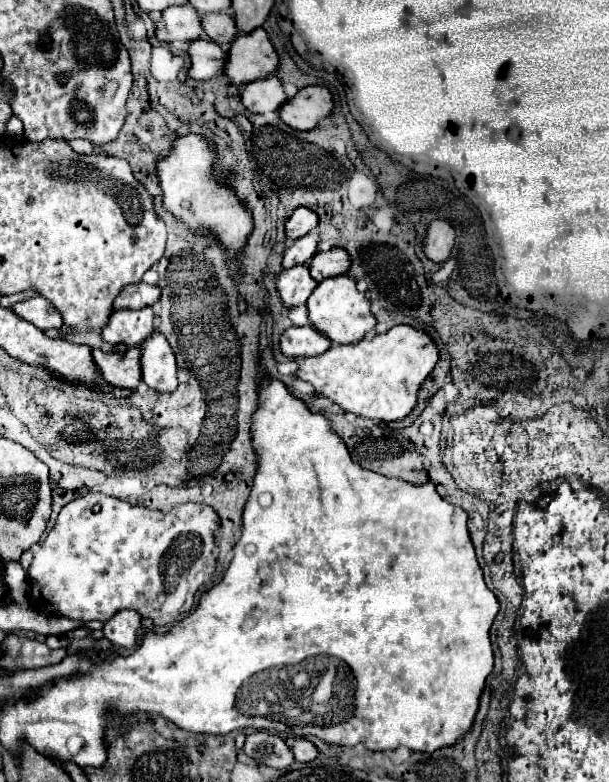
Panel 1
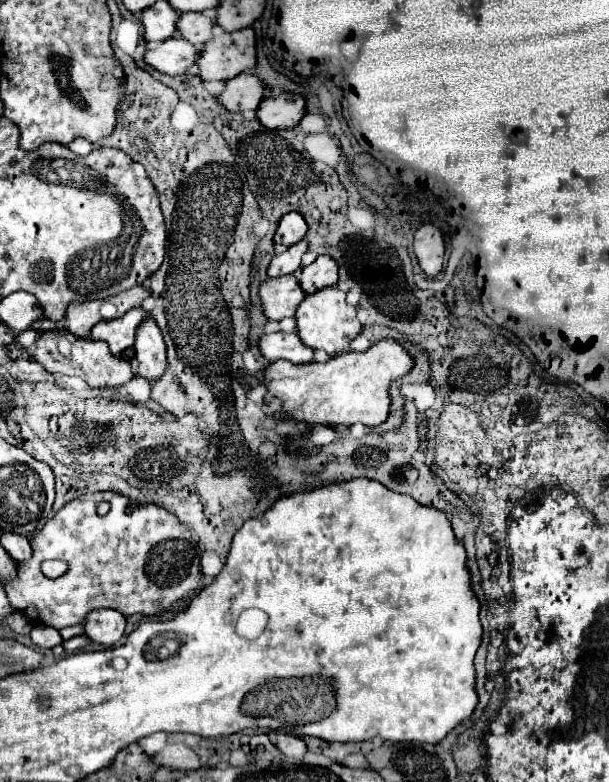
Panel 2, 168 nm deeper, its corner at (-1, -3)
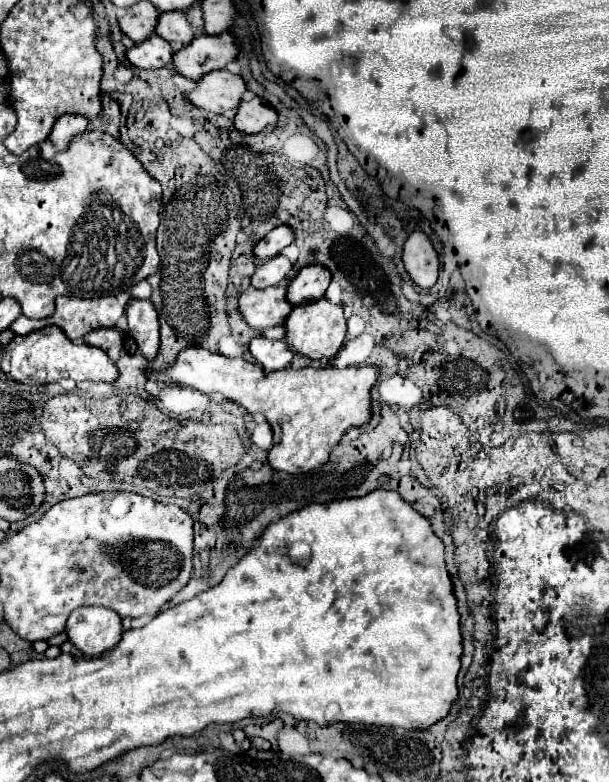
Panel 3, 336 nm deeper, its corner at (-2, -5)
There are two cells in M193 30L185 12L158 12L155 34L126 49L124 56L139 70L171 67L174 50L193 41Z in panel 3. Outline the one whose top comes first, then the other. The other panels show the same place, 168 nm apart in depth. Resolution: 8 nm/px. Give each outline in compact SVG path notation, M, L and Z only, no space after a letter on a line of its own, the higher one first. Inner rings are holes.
M183 11L158 12L155 34L164 41L168 41L173 48L187 46L194 39L192 26L186 20Z
M153 34L147 39L135 43L131 49L126 49L125 58L131 65L140 69L160 69L171 67L175 48L159 38L159 35Z

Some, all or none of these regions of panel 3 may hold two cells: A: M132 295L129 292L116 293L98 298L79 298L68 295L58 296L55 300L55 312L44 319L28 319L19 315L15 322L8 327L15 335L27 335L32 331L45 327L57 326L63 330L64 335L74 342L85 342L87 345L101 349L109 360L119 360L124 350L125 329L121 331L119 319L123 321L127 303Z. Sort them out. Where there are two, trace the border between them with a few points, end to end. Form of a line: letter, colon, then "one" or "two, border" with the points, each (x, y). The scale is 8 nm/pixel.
A: two, border (119, 325), (96, 328), (89, 331), (81, 340)

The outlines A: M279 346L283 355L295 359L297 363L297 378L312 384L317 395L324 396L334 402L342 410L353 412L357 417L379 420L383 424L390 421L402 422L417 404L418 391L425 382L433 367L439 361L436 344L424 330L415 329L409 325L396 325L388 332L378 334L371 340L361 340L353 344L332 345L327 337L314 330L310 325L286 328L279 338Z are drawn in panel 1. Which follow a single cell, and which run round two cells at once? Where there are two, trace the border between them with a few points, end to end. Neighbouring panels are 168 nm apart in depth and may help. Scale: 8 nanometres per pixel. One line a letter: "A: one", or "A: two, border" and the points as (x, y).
A: two, border (331, 344), (317, 355), (297, 357), (295, 359)

